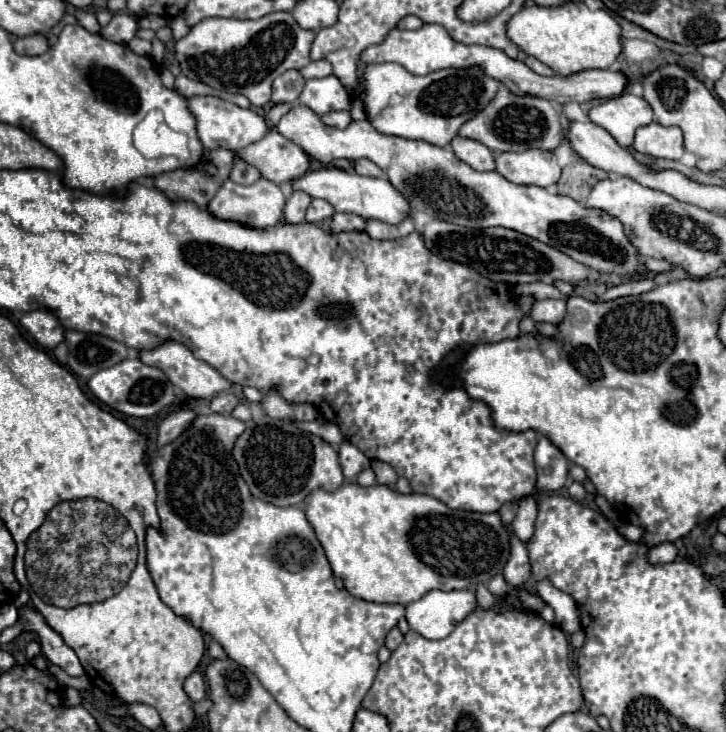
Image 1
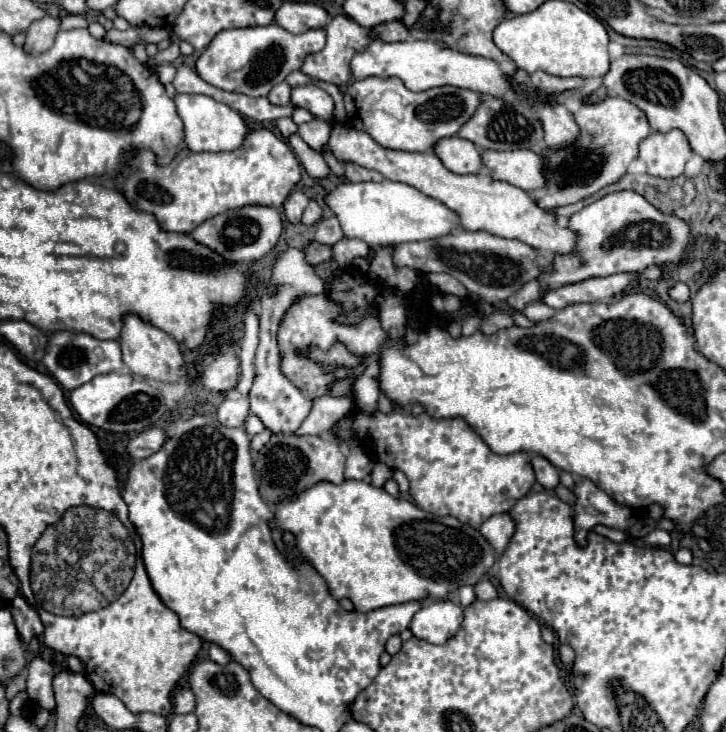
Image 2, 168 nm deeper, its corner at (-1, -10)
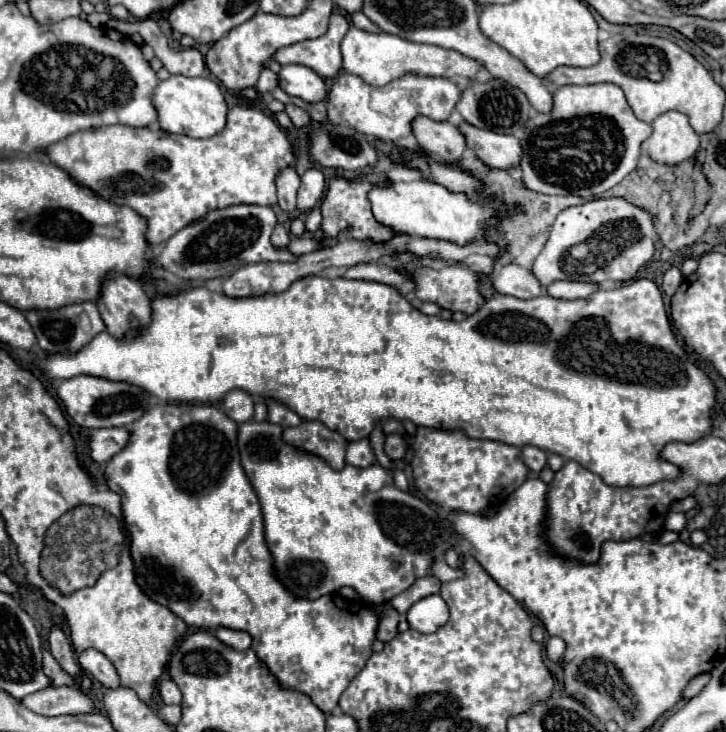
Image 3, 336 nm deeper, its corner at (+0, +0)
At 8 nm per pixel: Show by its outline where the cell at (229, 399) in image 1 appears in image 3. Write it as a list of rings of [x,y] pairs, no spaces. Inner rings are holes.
[[[232,390],[230,394],[226,394],[222,410],[234,422],[242,424],[242,422],[248,422],[254,416],[254,400],[244,390]]]

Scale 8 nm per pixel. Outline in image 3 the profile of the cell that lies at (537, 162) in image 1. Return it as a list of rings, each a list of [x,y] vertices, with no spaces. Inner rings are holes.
[[[462,122],[458,126],[462,132],[466,146],[476,152],[476,156],[490,168],[512,168],[518,164],[518,158],[522,156],[522,148],[518,146],[518,138],[510,134],[496,134],[492,130],[476,128],[468,122]]]

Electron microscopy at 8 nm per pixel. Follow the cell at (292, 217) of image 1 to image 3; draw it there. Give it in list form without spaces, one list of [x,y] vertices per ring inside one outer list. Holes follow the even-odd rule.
[[[284,168],[276,176],[276,190],[278,190],[278,206],[286,212],[296,208],[296,192],[300,186],[300,176],[294,168]]]

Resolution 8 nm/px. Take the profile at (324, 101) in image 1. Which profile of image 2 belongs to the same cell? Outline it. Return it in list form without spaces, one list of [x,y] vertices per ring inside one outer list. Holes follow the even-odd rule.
[[[315,84],[295,86],[291,92],[291,102],[293,106],[309,110],[315,118],[323,118],[323,120],[333,118],[333,110],[335,110],[333,98]]]

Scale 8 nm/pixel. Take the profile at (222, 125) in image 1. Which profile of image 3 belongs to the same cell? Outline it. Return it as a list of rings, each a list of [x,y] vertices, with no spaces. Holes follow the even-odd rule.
[[[172,74],[168,80],[158,82],[158,86],[152,90],[152,104],[158,114],[158,124],[164,132],[170,134],[186,134],[192,138],[210,138],[226,126],[226,100],[220,92],[220,86],[212,82],[210,78],[198,76],[182,76]]]

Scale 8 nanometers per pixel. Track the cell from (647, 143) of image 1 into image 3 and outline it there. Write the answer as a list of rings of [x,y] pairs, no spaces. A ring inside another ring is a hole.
[[[664,112],[652,122],[654,132],[642,144],[642,152],[670,166],[684,162],[700,148],[700,136],[692,130],[684,112]]]

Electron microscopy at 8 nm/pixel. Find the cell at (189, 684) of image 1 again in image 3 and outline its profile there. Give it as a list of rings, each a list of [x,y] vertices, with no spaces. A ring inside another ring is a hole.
[[[160,680],[156,690],[158,690],[158,696],[162,698],[164,704],[180,704],[180,700],[182,700],[182,694],[172,680]]]

